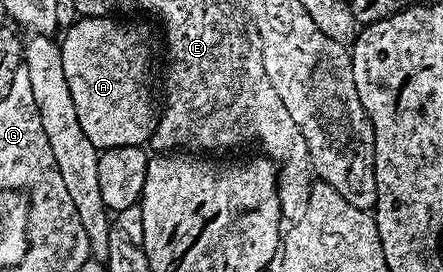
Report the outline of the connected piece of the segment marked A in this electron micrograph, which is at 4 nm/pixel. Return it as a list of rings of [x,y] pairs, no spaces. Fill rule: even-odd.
[[[111,16],[107,17],[85,17],[77,20],[75,23],[67,26],[68,33],[62,40],[60,45],[60,58],[62,59],[62,71],[66,77],[66,83],[70,89],[70,95],[74,101],[78,123],[82,127],[82,131],[86,135],[86,139],[90,139],[90,143],[95,145],[97,150],[117,149],[126,145],[143,146],[148,138],[152,136],[152,127],[154,124],[154,109],[152,113],[152,45],[148,42],[148,37],[136,25],[127,25],[124,21],[112,21]]]

